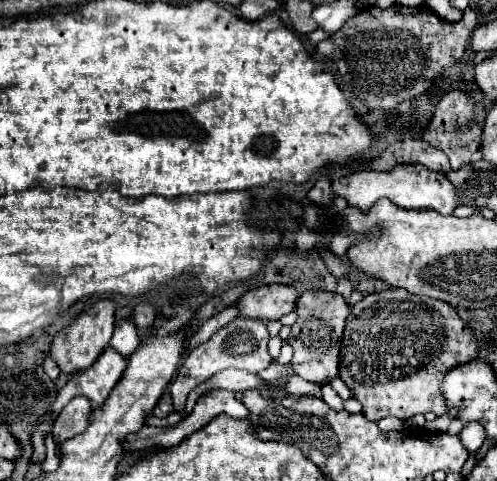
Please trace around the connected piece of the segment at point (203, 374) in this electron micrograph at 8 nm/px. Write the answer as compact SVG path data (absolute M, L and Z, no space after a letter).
M235 318L233 322L229 322L223 330L217 330L203 346L195 348L187 362L183 362L177 372L175 378L169 386L171 396L173 396L173 406L175 412L183 412L185 410L185 402L187 396L193 388L197 388L199 384L207 382L211 376L215 376L219 370L225 368L241 368L241 370L249 370L249 372L261 372L265 370L273 358L267 352L267 342L269 342L269 332L265 322L255 322L255 320L243 320L243 318Z

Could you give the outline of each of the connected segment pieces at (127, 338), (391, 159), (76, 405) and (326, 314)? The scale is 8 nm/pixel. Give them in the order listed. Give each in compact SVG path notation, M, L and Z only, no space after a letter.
M121 320L117 326L115 326L115 332L113 332L113 338L111 338L111 348L115 352L119 352L123 358L129 358L139 346L139 334L137 334L137 328L131 320Z
M407 138L403 142L387 146L381 152L381 158L371 162L371 170L391 170L399 164L415 164L415 162L427 166L433 172L447 174L451 170L449 158L441 150L415 138Z
M85 396L71 398L69 404L61 410L59 418L55 420L55 426L53 426L55 444L81 434L89 424L91 410L93 410L93 406L91 406L89 398L85 398Z
M307 290L297 300L295 310L299 318L291 326L291 336L287 340L287 344L293 348L291 366L297 376L309 382L329 384L333 378L339 376L339 350L341 350L345 320L349 316L349 306L341 294Z

